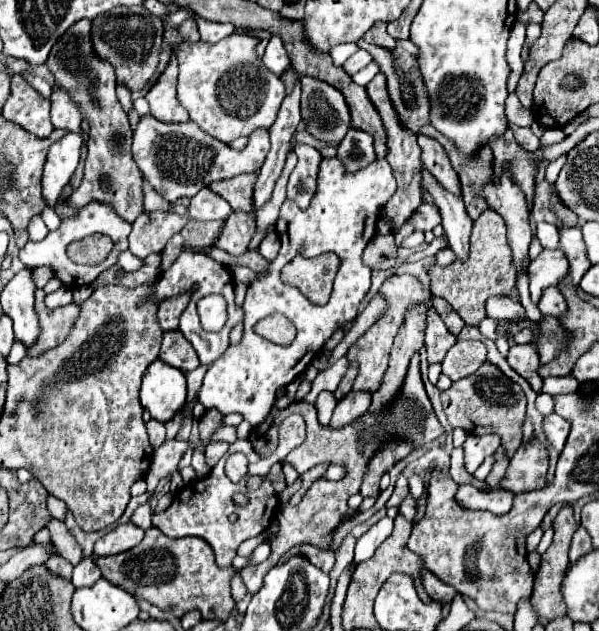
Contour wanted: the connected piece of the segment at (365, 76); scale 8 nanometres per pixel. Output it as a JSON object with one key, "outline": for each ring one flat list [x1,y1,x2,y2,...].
{"outline":[[372,62,372,64,368,64,364,70,360,70,358,74,354,74,352,78,354,78,354,82,358,82,358,84,366,86,366,84,368,84,368,82,370,82,370,80,372,80,372,78,378,74,378,72,380,72,380,66]]}

